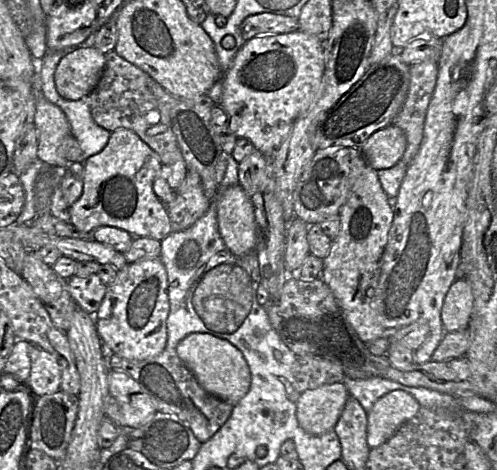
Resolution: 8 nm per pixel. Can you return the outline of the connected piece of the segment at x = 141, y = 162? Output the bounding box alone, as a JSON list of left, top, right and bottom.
[69,131,172,242]

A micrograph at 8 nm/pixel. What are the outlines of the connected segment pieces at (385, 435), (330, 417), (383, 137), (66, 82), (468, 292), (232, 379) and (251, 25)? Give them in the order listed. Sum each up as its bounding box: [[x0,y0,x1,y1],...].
[[367,390,421,448],[297,383,350,435],[360,126,407,169],[54,47,105,100],[441,279,474,332],[175,333,249,404],[240,13,299,39]]

